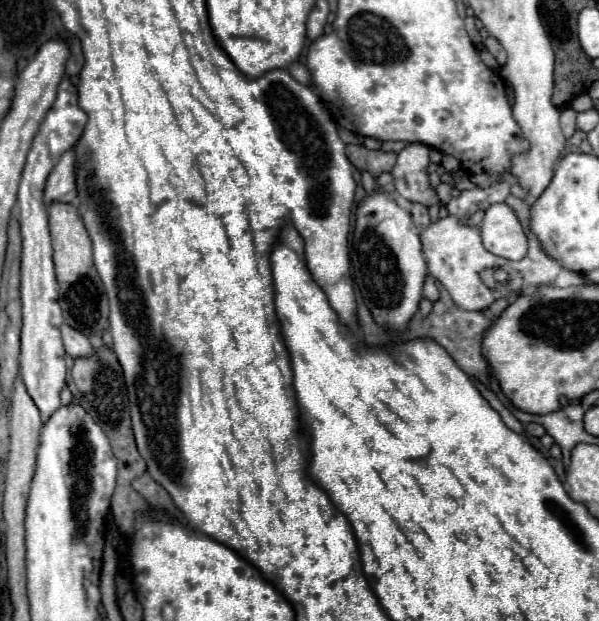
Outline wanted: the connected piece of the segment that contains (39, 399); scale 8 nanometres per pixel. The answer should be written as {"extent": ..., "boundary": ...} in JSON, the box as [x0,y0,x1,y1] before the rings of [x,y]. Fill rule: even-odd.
{"extent":[17,76,87,420],"boundary":[[[65,76],[59,84],[57,98],[49,108],[45,120],[39,126],[37,136],[29,148],[23,176],[17,192],[17,218],[21,224],[23,236],[23,254],[21,254],[21,304],[23,304],[23,326],[21,326],[21,356],[19,356],[19,374],[23,378],[25,390],[41,412],[41,418],[47,420],[55,410],[61,408],[61,390],[65,388],[65,350],[61,344],[61,324],[63,314],[57,302],[57,280],[53,270],[53,248],[47,228],[47,208],[43,202],[43,190],[49,172],[57,164],[57,160],[75,146],[81,138],[83,128],[87,124],[87,114],[79,108],[77,88],[69,76]]]}

